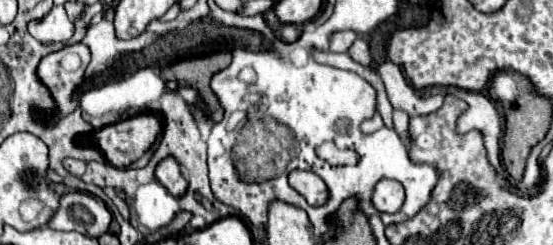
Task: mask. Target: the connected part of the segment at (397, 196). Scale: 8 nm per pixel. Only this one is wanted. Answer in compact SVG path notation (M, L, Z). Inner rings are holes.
M381 179L373 193L373 207L381 213L397 213L405 203L405 189L399 181Z

